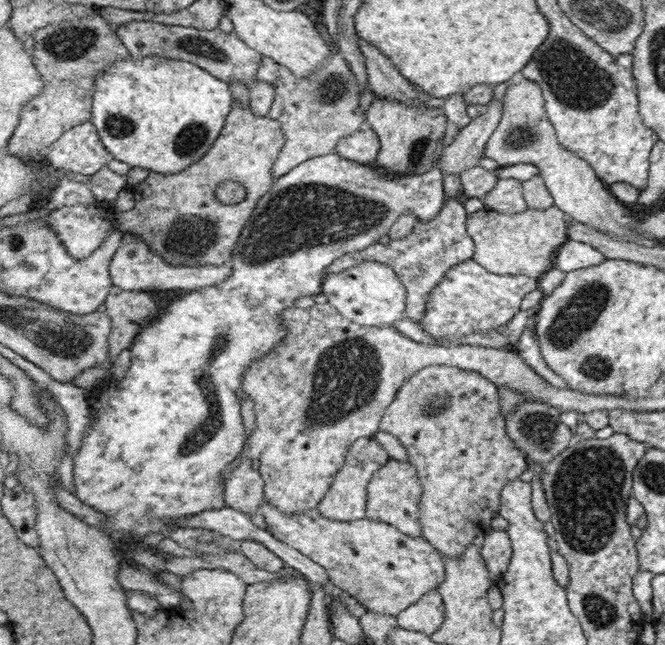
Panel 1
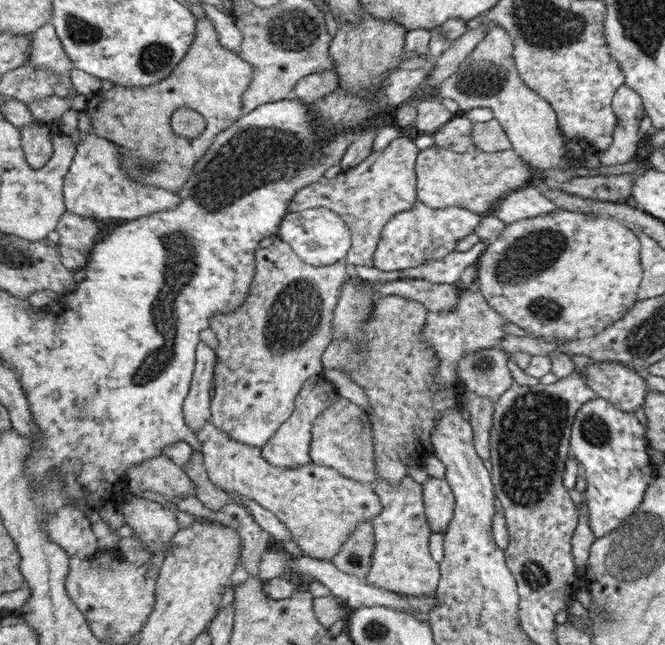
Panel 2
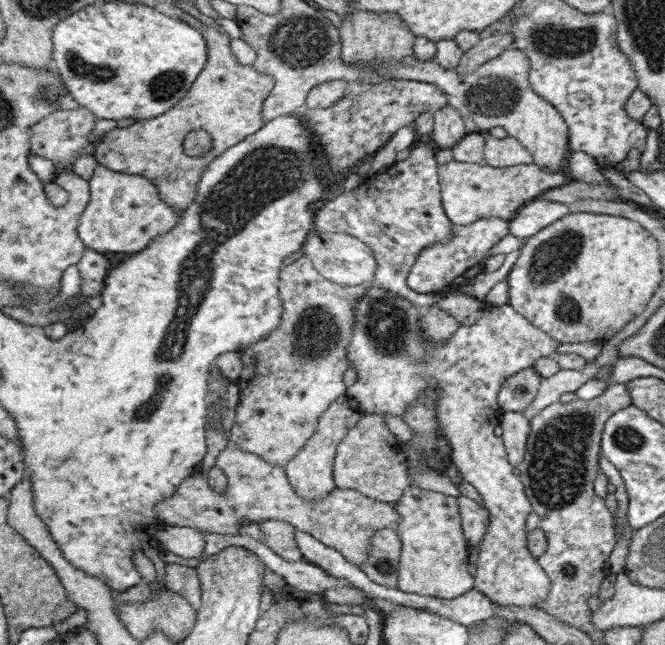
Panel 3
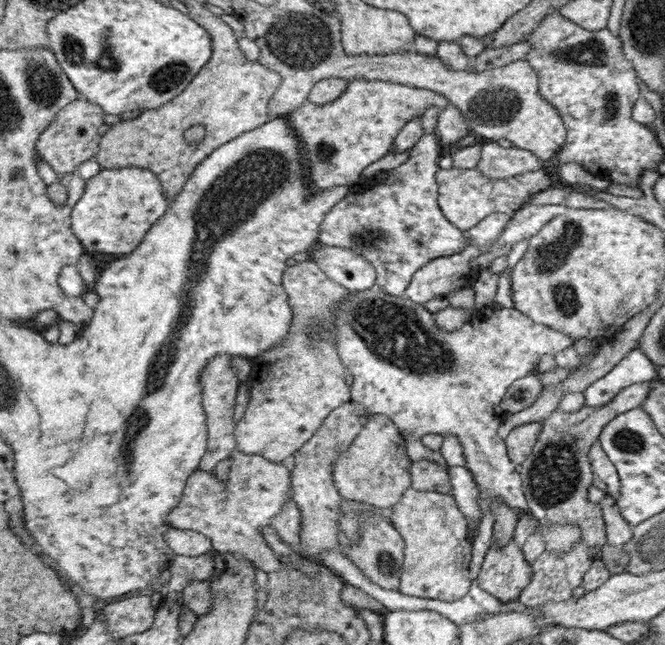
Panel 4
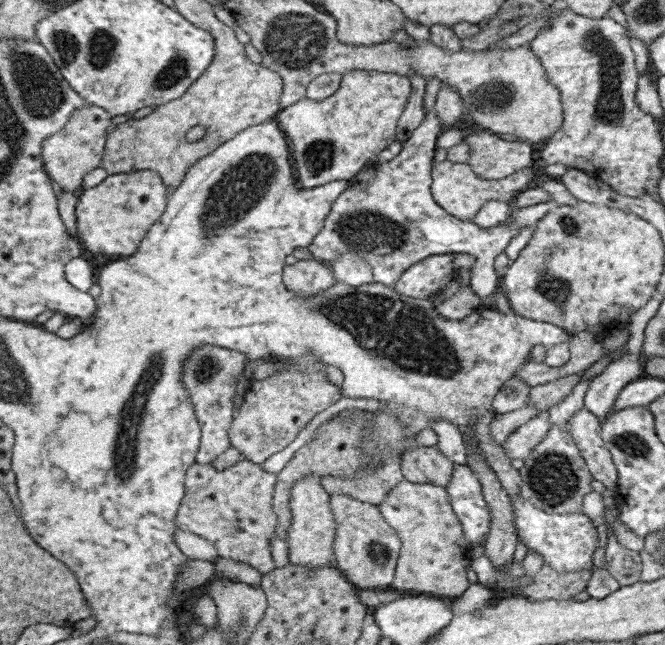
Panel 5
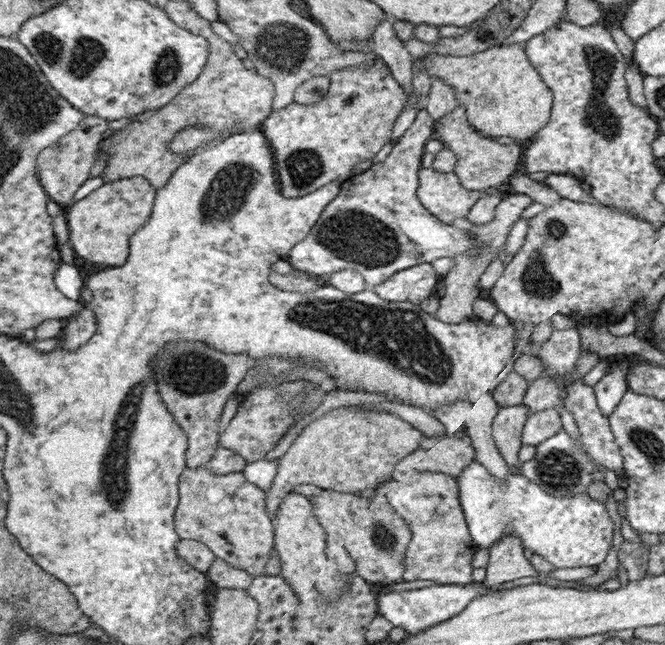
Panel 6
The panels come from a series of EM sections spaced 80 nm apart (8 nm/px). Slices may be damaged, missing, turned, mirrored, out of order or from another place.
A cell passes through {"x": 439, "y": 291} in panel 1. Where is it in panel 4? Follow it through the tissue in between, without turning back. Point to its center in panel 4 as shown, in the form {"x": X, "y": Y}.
{"x": 426, "y": 380}

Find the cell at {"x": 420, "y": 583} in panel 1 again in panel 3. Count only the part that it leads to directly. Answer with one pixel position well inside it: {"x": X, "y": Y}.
{"x": 258, "y": 492}

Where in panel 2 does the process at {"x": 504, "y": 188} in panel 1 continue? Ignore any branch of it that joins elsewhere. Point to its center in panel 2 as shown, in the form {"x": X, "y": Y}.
{"x": 454, "y": 135}

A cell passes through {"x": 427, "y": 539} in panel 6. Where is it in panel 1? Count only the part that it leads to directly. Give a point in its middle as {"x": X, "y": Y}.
{"x": 467, "y": 620}

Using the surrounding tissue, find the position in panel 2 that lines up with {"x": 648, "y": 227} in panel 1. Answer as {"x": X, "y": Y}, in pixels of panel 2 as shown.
{"x": 609, "y": 182}

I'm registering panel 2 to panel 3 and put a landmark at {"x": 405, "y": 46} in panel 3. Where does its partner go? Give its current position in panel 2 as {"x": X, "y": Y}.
{"x": 396, "y": 30}

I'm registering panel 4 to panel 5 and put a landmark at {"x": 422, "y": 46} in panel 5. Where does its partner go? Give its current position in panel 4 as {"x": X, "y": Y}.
{"x": 426, "y": 53}

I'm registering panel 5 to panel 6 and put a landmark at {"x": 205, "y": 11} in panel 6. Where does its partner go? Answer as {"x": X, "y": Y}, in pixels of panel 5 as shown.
{"x": 216, "y": 3}

